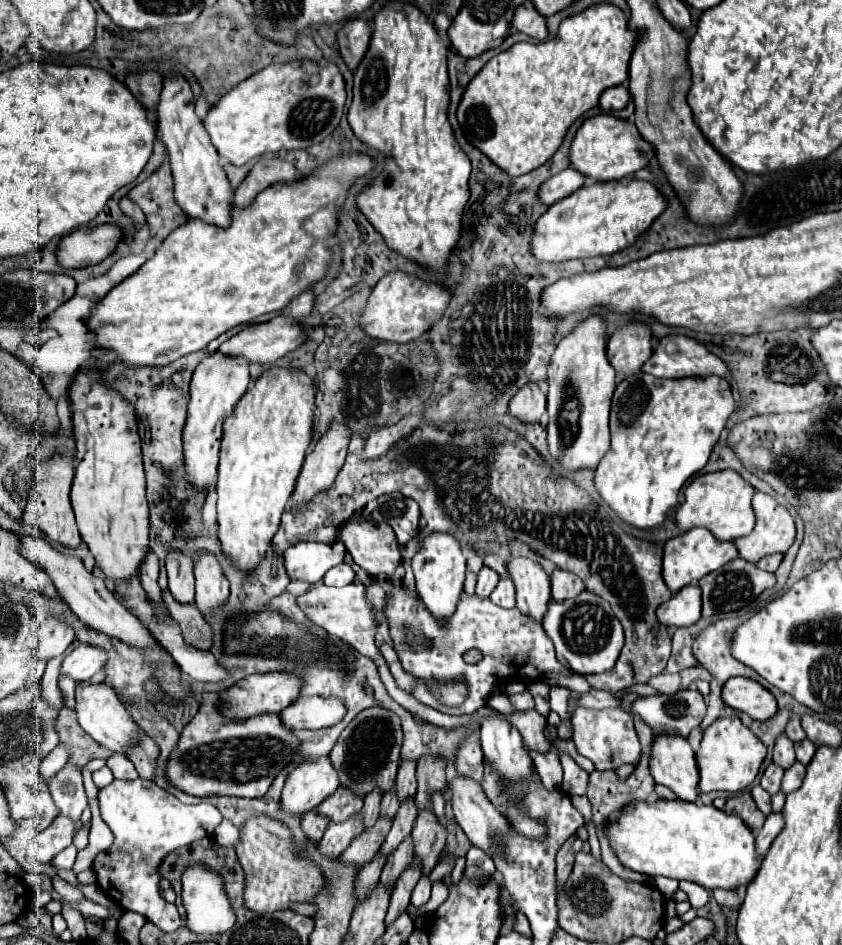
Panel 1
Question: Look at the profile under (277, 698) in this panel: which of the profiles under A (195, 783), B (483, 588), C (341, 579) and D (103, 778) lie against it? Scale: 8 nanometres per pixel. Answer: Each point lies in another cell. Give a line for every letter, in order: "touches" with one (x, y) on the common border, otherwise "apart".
A: touches (245, 718)
B: apart
C: apart
D: apart

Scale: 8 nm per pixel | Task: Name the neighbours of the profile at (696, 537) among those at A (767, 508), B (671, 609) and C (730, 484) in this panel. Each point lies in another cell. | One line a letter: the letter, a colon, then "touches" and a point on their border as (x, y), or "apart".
A: touches (736, 548)
B: touches (685, 586)
C: touches (710, 532)

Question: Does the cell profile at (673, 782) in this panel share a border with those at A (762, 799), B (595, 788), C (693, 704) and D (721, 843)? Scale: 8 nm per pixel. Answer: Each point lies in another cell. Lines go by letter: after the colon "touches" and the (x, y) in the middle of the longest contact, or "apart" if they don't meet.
A: apart
B: touches (647, 760)
C: touches (672, 733)
D: touches (687, 800)

